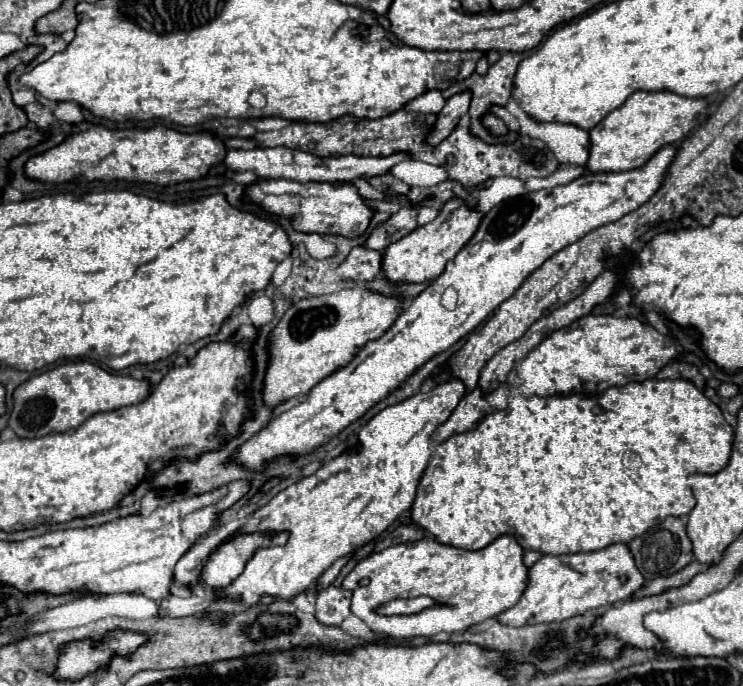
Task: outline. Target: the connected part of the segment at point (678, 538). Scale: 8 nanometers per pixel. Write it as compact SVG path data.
M676 516L666 518L656 528L652 528L652 530L644 532L642 536L634 538L628 544L628 548L632 550L632 554L636 558L636 566L642 572L642 576L646 578L646 582L650 582L650 580L654 580L658 576L670 576L670 574L682 570L694 558L692 542L690 542L688 534L686 534L686 524Z

